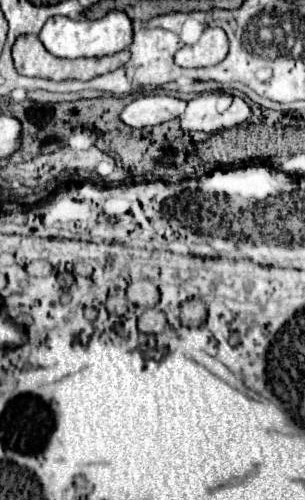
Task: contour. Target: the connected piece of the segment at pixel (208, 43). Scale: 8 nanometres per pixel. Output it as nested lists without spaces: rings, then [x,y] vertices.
[[[206,28],[202,38],[192,44],[184,46],[176,52],[174,62],[182,68],[200,68],[200,66],[214,66],[222,62],[228,54],[228,36],[222,28]]]

